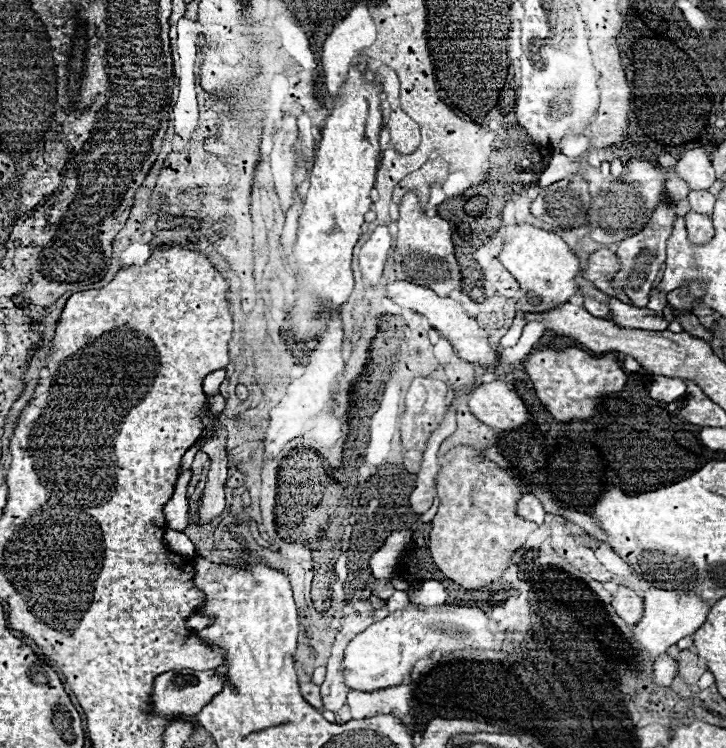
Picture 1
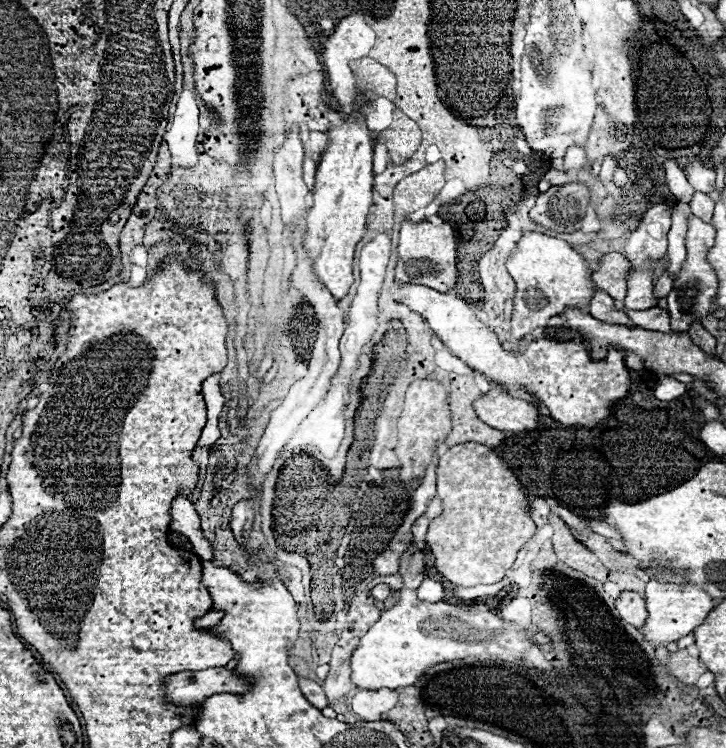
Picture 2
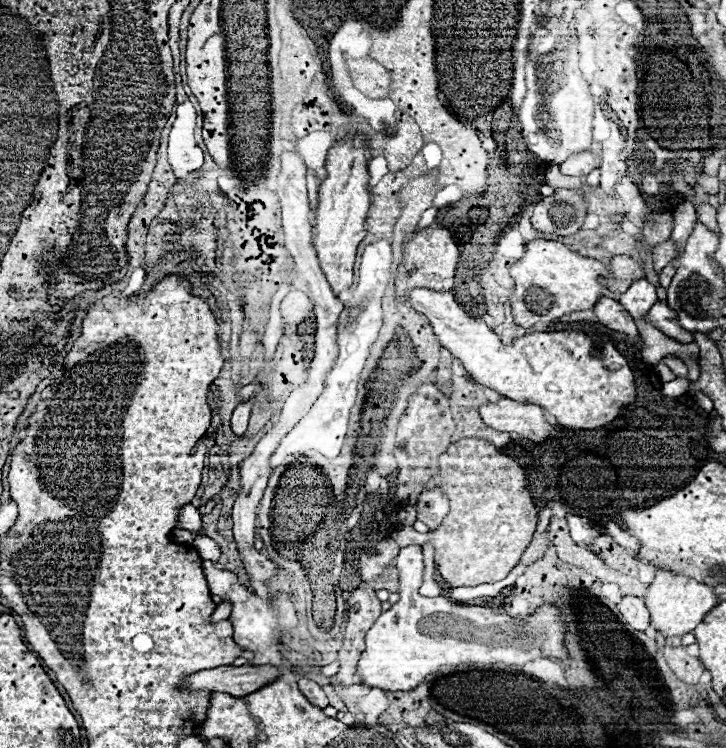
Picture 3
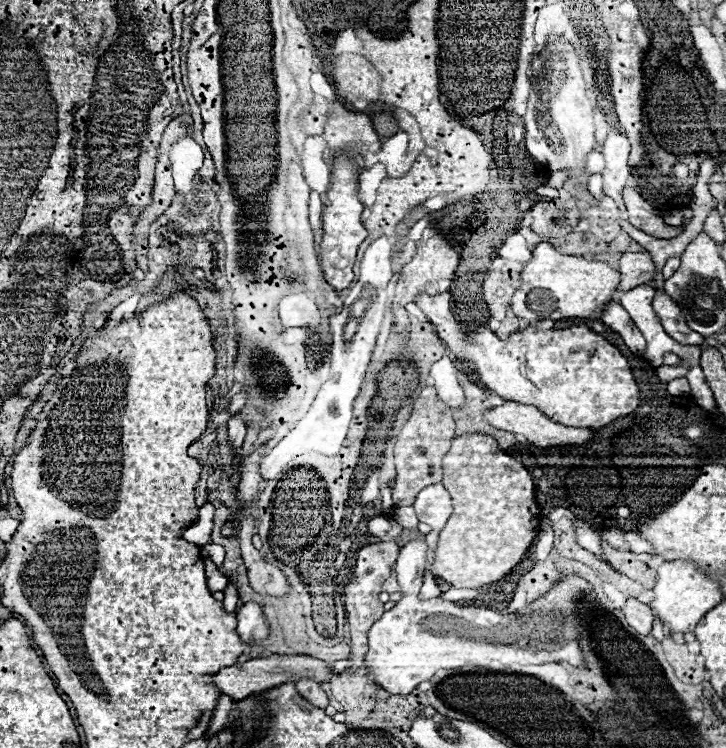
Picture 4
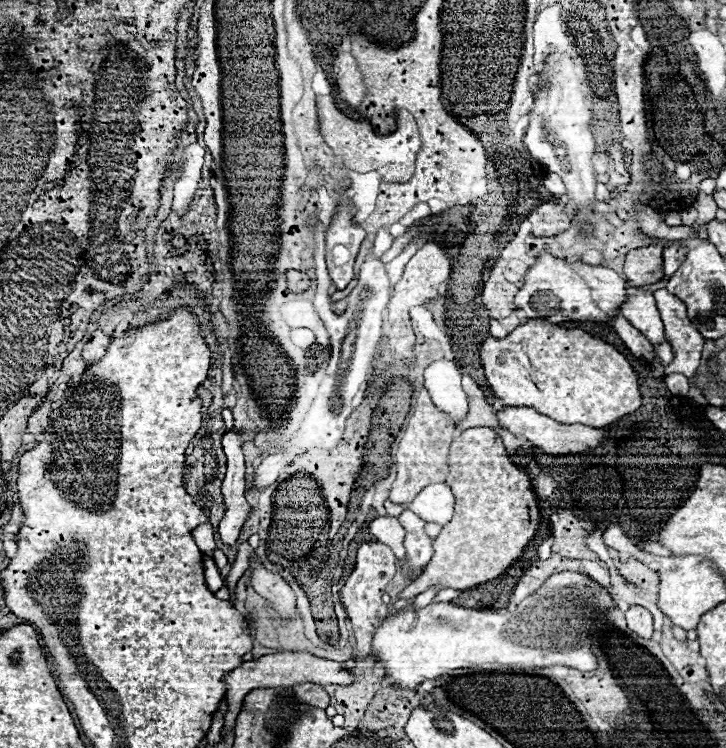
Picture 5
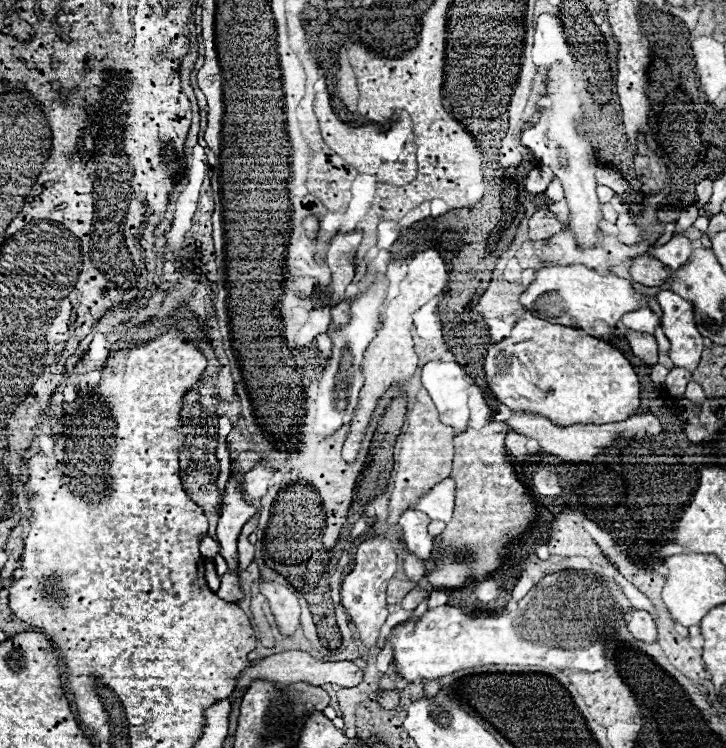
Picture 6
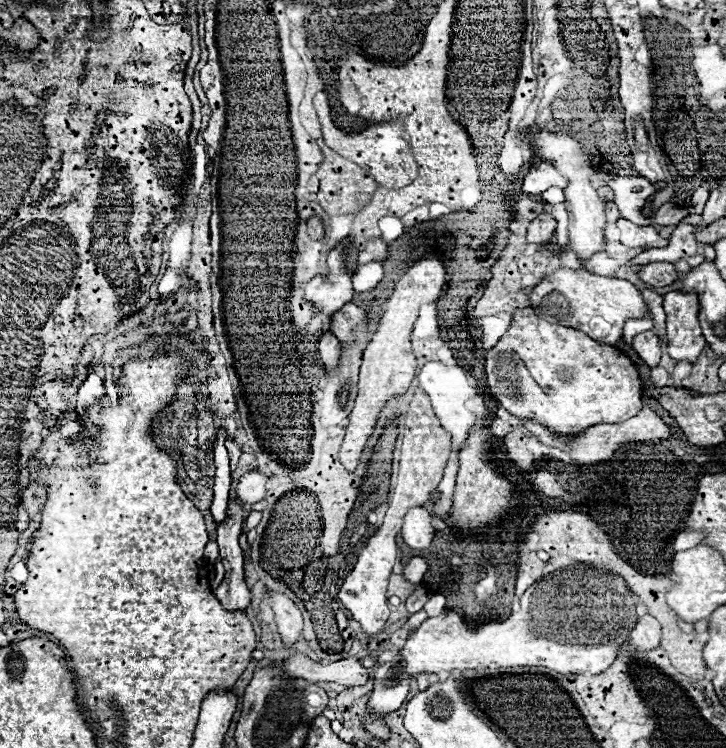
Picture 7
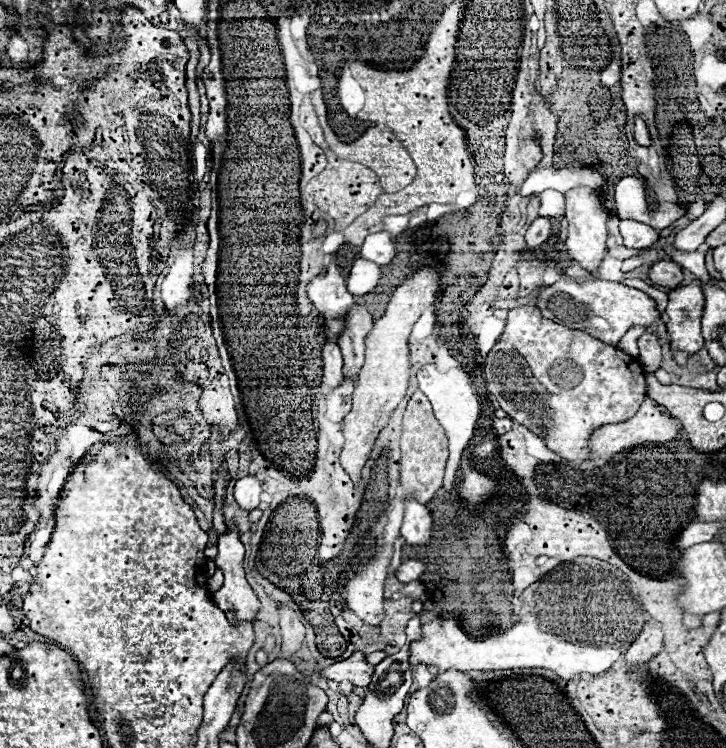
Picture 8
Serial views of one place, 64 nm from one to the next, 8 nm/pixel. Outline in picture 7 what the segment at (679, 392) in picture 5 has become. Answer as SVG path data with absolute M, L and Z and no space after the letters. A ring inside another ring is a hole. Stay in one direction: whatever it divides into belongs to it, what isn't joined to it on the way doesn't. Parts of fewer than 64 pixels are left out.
M680 362L678 368L674 368L674 372L672 372L672 382L674 382L672 386L678 388L678 384L680 384L688 374L690 374L690 370L692 370L692 366L690 366L688 362Z

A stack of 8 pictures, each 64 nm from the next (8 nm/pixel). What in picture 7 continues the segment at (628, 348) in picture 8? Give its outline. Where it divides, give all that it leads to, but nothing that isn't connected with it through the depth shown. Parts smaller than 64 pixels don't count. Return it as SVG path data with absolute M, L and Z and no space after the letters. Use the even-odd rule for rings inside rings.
M650 314L644 316L644 318L626 320L626 324L624 324L624 340L626 340L626 344L632 342L634 334L640 334L640 332L646 332L646 330L652 330L652 328L654 328L654 320L652 320Z

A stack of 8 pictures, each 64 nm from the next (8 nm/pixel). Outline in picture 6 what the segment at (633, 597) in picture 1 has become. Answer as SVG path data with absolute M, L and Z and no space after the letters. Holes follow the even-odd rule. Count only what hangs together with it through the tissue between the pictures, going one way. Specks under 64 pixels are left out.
M632 610L630 612L630 620L628 620L628 630L632 632L632 636L636 640L642 642L656 642L656 624L652 620L652 616L646 610Z

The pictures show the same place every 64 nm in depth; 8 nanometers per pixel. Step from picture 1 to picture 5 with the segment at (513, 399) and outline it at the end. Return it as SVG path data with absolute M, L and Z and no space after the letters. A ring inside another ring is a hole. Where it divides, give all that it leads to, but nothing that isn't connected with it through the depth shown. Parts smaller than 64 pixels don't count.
M506 406L504 410L496 412L496 420L502 428L510 430L512 434L524 436L526 440L530 440L534 446L538 446L546 454L558 454L558 456L590 452L592 448L600 446L600 442L606 438L604 428L592 428L592 426L584 426L584 424L560 424L528 406Z

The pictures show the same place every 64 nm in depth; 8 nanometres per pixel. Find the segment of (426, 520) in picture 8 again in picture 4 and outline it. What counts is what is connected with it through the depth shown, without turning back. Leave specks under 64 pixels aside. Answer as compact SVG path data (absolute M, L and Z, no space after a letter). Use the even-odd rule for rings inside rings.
M413 506L400 507L397 510L394 518L403 528L410 528L410 530L416 530L416 526L418 526L418 518L416 516ZM408 542L396 560L396 576L400 582L402 600L382 614L368 632L368 652L364 658L368 676L390 694L410 694L420 682L430 680L438 670L458 668L464 664L494 664L492 668L506 670L510 664L542 664L570 662L582 664L578 636L584 628L578 622L574 602L590 586L570 576L558 582L548 594L530 604L524 614L500 614L492 608L458 606L448 600L420 600L422 574L426 564L426 542Z

